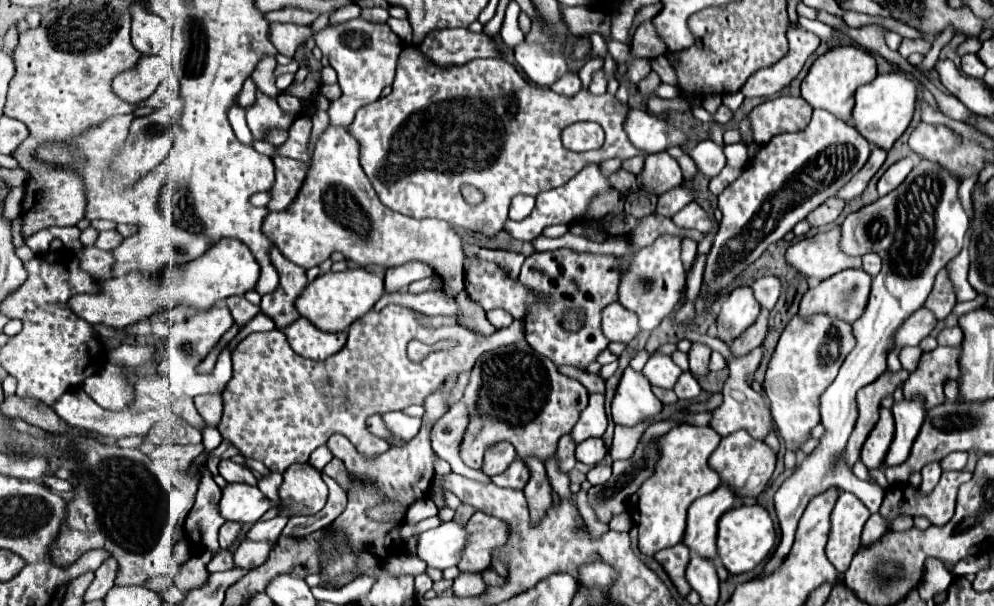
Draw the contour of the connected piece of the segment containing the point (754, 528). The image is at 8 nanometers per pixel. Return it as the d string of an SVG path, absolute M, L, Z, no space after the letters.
M738 506L728 510L718 522L718 556L730 574L754 570L776 548L776 528L770 514L760 506Z

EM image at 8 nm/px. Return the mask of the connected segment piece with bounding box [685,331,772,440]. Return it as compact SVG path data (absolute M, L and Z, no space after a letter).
M687 331L685 338L691 342L708 344L712 351L716 350L724 354L724 358L729 365L728 382L725 382L721 391L723 395L722 406L714 410L714 418L712 418L712 422L710 422L710 428L714 428L720 436L728 436L728 434L732 434L732 432L736 432L736 430L746 430L746 432L750 432L754 438L764 440L766 434L772 430L772 416L770 416L770 412L768 412L768 400L763 392L756 393L747 383L747 377L758 368L758 364L760 364L760 360L762 360L762 348L756 348L754 352L748 352L745 356L738 358L730 352L730 346L718 338L713 338L707 334L700 334L695 331Z

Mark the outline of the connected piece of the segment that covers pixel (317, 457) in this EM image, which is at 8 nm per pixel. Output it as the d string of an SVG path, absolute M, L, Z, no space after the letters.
M324 444L324 446L320 446L320 448L316 448L316 450L312 452L312 456L310 456L308 462L310 462L316 470L322 470L330 460L332 460L332 452L330 452L328 446Z

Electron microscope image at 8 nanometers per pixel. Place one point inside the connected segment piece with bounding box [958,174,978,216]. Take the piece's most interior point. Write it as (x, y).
(965, 191)

